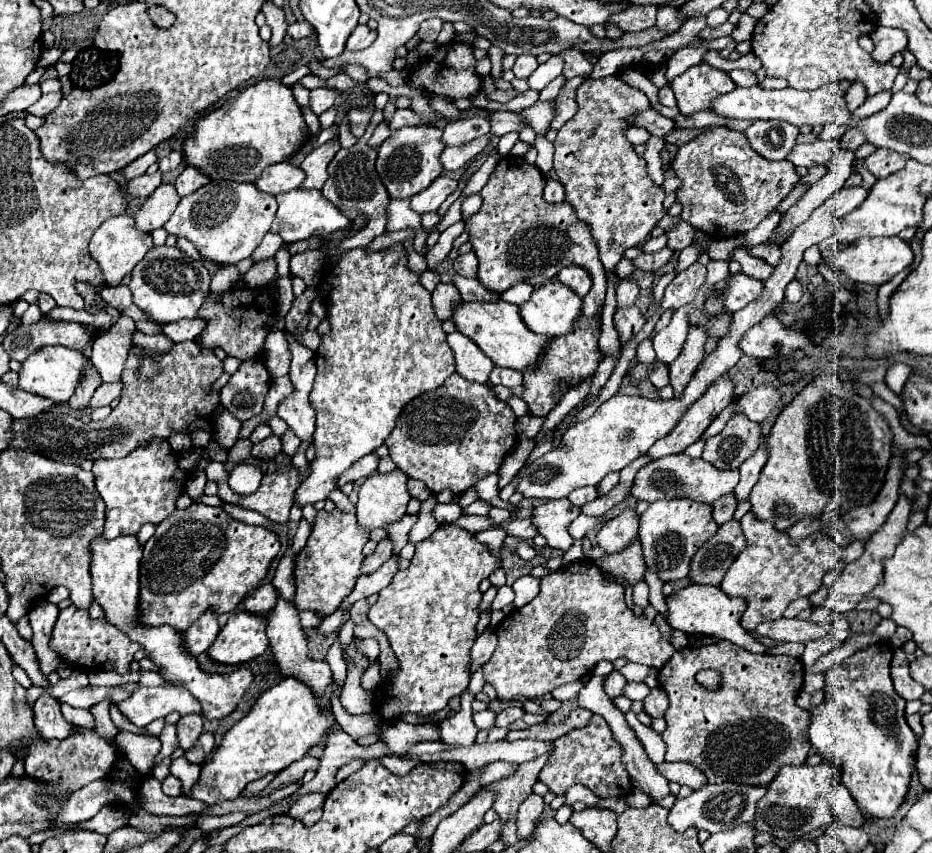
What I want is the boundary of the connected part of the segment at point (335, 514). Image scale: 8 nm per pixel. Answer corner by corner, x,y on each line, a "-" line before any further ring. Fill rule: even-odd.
339,508
327,512
319,510
313,522
313,534
307,546
295,558
295,608
297,610
317,610
321,614
333,614
343,598
351,594
363,562
363,546
369,540
367,530
357,528
357,518
353,512
341,512

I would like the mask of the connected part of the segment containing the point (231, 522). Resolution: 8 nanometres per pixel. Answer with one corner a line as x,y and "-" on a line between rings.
193,502
185,510
175,510
167,516
143,546
141,558
141,594
139,612
145,626
169,624
177,630
187,630
207,608
215,608
217,614
235,610
243,598
253,592
265,578
271,560
279,554
281,542
277,534
263,526
249,526
231,518
223,508

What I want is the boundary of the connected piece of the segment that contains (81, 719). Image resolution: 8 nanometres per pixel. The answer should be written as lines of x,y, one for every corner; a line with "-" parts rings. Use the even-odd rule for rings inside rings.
61,704
61,712
63,712
63,718
65,718
67,722
71,722
71,724
87,726
87,728
93,728
93,726
95,726
95,720
93,720
93,716
89,714
89,710
79,710
79,708

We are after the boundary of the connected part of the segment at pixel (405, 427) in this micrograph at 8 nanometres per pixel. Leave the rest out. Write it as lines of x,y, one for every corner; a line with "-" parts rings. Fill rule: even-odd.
453,374
437,390
425,392
405,406
385,444
391,460
409,478
425,482
433,494
443,490
461,494
501,466
517,442
515,422
513,410
495,398
489,384
467,382

